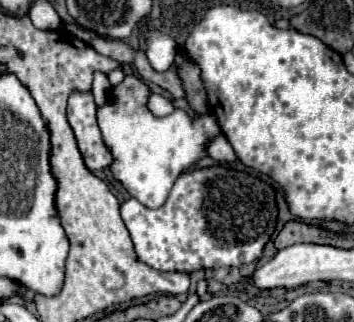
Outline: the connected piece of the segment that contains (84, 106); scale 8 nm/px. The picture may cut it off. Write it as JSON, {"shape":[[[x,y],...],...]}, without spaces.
{"shape":[[[73,92],[69,96],[67,120],[75,130],[75,138],[89,170],[103,170],[113,164],[113,154],[105,146],[95,120],[95,100],[91,92]]]}

